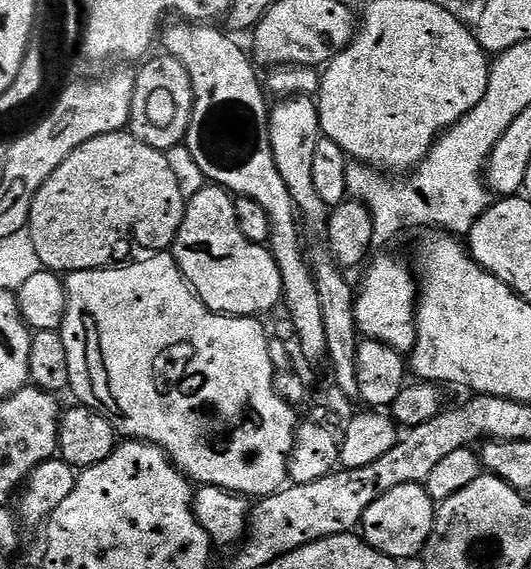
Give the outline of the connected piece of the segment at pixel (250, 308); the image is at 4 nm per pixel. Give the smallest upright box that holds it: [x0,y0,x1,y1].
[171,186,282,317]

